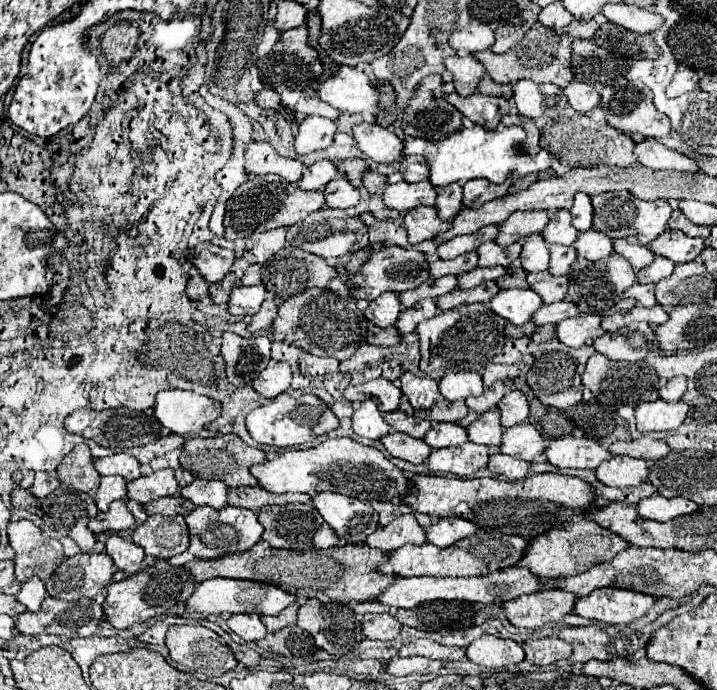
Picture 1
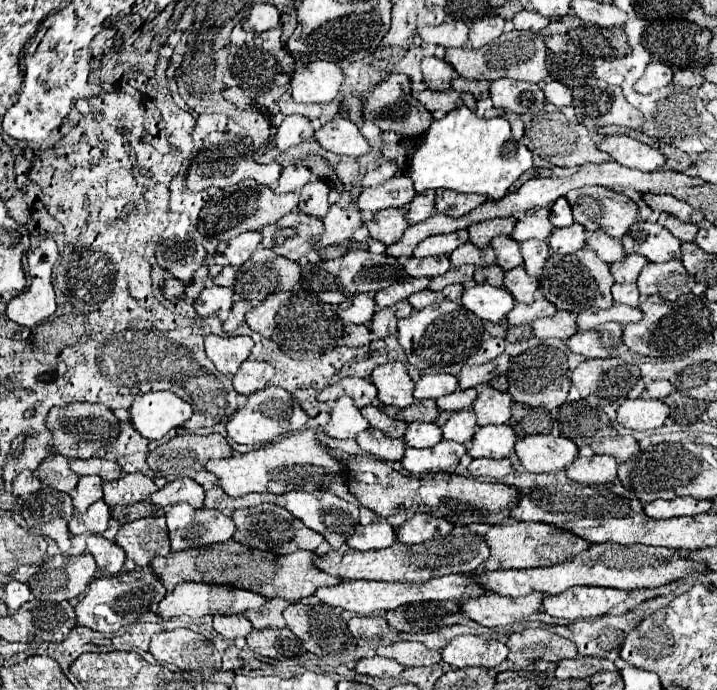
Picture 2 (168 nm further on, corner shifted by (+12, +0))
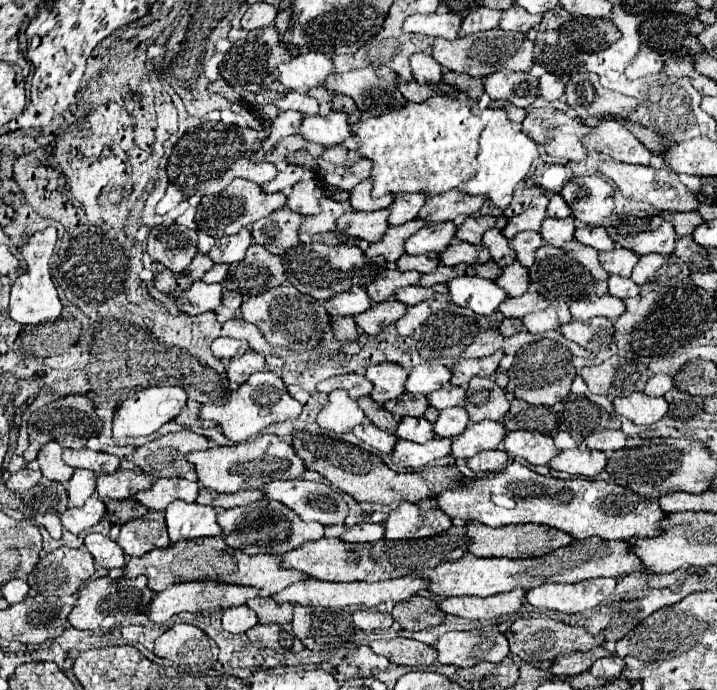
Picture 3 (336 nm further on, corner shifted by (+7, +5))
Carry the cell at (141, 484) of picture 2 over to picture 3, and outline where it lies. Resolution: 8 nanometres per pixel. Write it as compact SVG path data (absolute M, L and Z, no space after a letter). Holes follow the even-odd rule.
M117 471L113 475L99 475L97 477L97 493L111 499L129 499L135 497L135 493L149 489L153 485L153 479L145 473L137 471Z

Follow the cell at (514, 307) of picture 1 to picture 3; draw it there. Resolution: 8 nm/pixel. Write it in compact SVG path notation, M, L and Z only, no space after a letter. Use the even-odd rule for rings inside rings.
M463 275L449 281L449 293L453 303L469 307L477 315L493 315L497 307L505 301L505 297L509 297L507 291L499 287L495 281L477 275L475 277Z

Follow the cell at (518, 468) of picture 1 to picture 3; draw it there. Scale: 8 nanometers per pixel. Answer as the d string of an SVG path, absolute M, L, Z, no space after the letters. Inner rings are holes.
M481 451L475 457L467 459L467 467L475 473L485 471L485 473L495 473L495 471L503 471L507 467L509 455L505 451Z

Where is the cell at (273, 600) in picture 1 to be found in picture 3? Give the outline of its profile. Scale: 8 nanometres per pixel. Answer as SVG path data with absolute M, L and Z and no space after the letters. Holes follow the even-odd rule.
M189 581L189 583L175 583L163 593L157 593L149 605L147 617L155 623L165 623L169 617L189 611L189 613L207 613L207 611L225 611L229 607L245 605L249 599L257 597L259 589L257 587L243 587L243 585L227 585L227 583L217 583L217 581Z

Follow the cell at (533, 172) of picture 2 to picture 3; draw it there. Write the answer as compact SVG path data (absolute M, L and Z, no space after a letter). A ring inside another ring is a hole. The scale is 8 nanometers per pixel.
M543 164L526 181L526 187L537 186L547 191L559 193L573 177L570 168L557 164Z

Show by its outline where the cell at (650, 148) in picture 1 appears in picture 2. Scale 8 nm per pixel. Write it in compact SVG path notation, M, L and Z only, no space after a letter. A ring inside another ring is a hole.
M606 136L598 148L606 154L610 154L612 160L616 160L622 166L652 172L660 170L664 164L664 156L658 152L658 148L652 148L644 142L638 142L630 136Z

